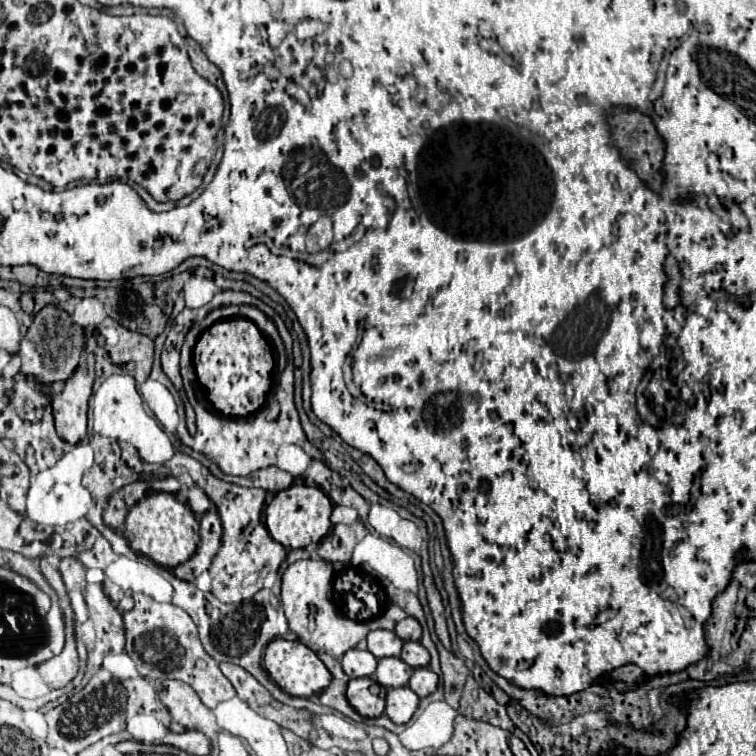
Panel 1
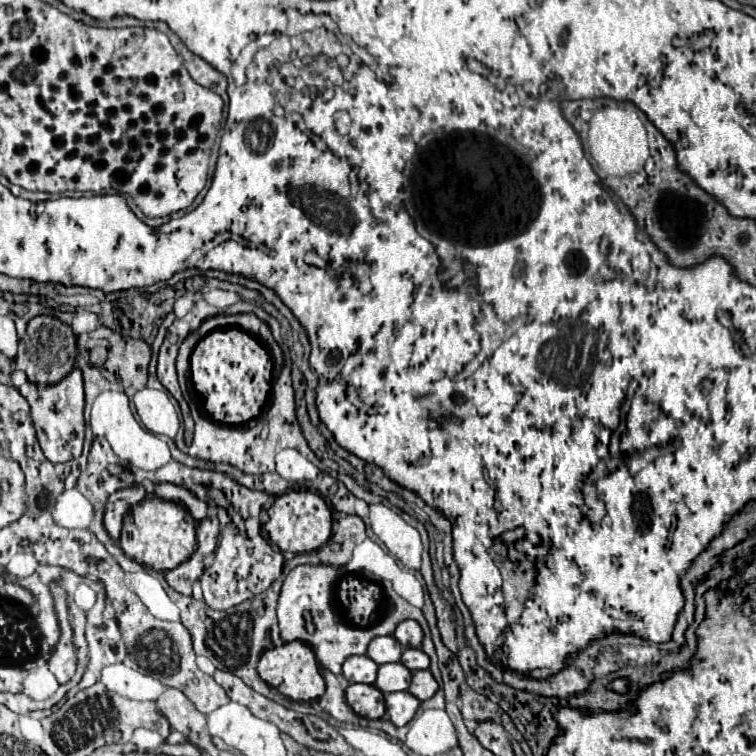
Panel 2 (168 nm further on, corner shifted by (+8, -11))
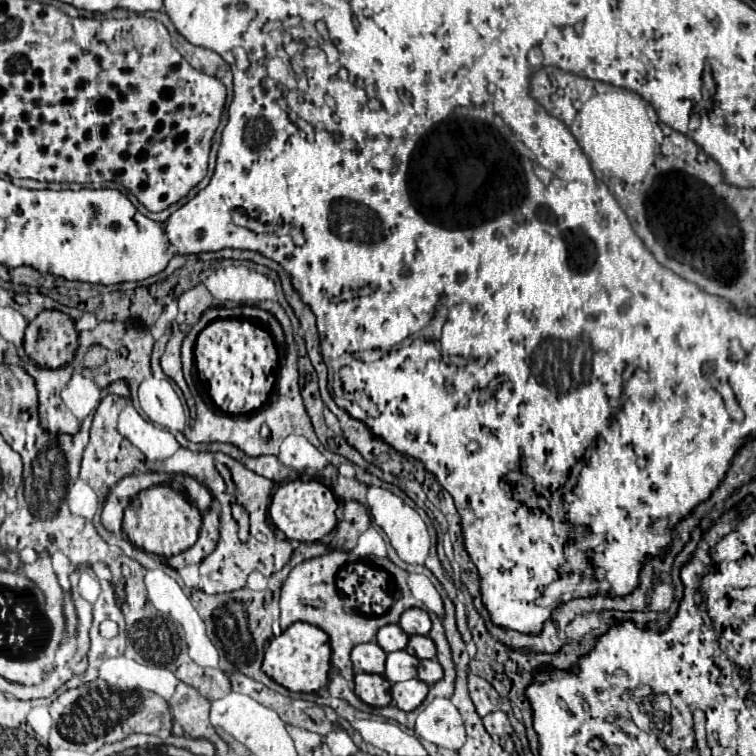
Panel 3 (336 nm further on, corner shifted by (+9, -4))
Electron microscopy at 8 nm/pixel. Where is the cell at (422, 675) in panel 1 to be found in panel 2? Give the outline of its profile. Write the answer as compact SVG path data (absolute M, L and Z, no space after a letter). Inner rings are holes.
M417 670L413 672L413 678L411 678L411 686L409 686L409 692L413 696L417 696L419 700L427 700L431 698L435 692L437 692L437 682L433 678L433 674L429 670Z

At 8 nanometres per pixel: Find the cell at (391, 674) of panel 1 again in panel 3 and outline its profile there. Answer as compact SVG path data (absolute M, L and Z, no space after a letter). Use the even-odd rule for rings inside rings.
M406 651L388 653L384 677L386 677L390 683L414 679L414 677L416 677L416 665L418 665L418 659L412 657L412 655L408 655Z

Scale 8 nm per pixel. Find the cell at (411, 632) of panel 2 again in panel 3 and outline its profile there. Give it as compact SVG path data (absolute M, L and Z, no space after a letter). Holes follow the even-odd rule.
M408 609L402 613L400 623L398 623L406 635L428 635L432 623L426 611L422 609Z

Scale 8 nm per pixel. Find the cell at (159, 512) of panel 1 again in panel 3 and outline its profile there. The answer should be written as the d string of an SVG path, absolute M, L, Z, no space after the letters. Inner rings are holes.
M154 485L150 489L140 491L136 499L126 507L122 531L134 547L168 559L190 549L196 543L200 525L200 511L184 493L178 493L166 485Z

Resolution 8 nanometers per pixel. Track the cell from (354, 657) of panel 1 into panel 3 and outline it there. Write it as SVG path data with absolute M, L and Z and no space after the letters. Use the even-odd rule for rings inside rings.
M362 643L356 645L350 653L354 673L384 673L386 653L376 643Z

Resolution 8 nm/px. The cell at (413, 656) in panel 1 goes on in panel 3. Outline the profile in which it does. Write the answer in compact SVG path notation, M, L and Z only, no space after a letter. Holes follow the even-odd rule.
M412 635L410 641L408 641L408 647L406 651L418 659L432 659L436 655L436 647L434 643L424 637L424 635Z

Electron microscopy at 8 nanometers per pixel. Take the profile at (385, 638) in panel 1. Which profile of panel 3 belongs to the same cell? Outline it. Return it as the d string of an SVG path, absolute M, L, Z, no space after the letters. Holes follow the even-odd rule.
M384 625L376 635L376 643L386 653L392 653L392 651L400 651L408 645L408 635L398 625Z

